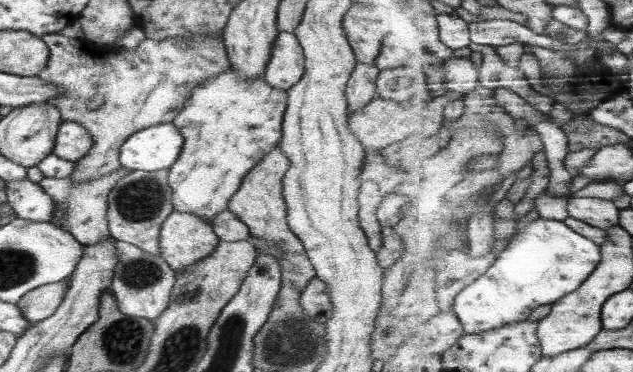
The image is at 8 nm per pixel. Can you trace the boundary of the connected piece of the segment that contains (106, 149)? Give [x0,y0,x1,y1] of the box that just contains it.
[37,33,231,182]

